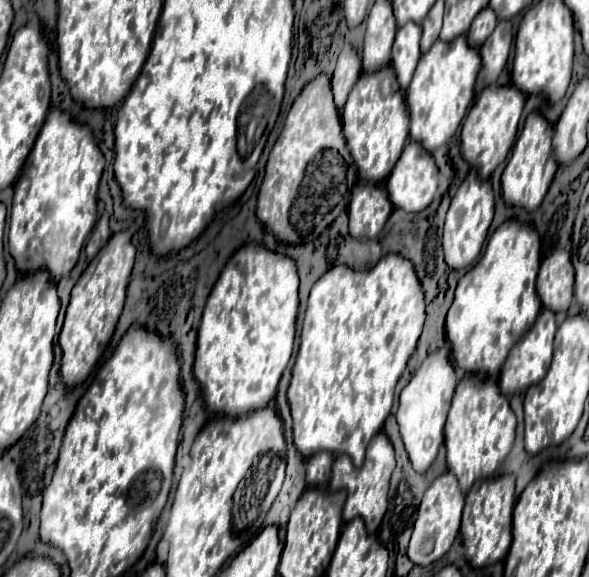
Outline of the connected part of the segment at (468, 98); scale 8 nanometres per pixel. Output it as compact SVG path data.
M457 37L451 45L435 41L435 45L425 53L417 65L415 77L407 89L407 111L411 117L409 135L427 151L435 151L445 145L461 125L469 105L475 99L473 87L479 75L479 51L467 45L467 37Z

